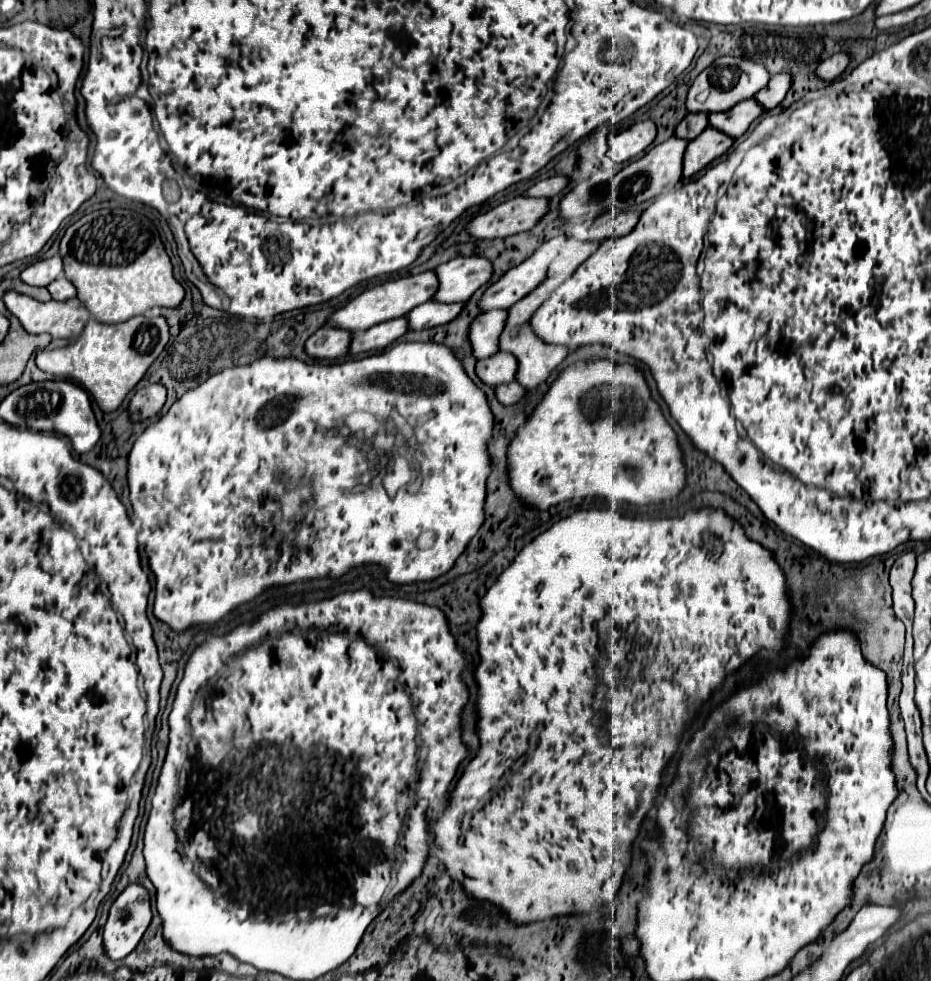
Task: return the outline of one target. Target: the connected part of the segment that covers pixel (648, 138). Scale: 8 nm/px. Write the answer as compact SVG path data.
M640 121L632 127L616 133L608 141L608 157L622 165L634 157L638 157L656 137L656 125L652 121Z

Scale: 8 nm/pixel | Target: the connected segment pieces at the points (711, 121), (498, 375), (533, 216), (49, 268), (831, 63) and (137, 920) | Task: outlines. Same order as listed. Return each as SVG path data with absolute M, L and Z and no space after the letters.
M754 99L740 101L736 107L732 107L728 111L708 115L708 127L718 129L732 139L738 139L750 127L750 123L754 119L758 119L762 113L764 113L764 109Z
M496 353L488 359L476 361L476 375L482 383L494 387L500 383L510 383L516 373L516 359L512 355Z
M514 197L492 207L486 213L472 217L466 225L466 233L476 239L504 239L522 231L528 231L546 213L548 199Z
M50 257L32 263L20 273L20 279L28 285L46 287L50 285L58 275L62 275L62 257Z
M836 53L836 55L832 55L830 59L826 59L826 61L822 61L822 63L818 65L816 77L822 79L822 81L826 81L826 83L830 83L830 81L834 81L836 77L840 77L840 73L848 67L848 61L850 61L848 55Z
M128 885L112 903L104 925L104 955L110 961L120 961L142 939L150 925L152 909L150 895L142 885Z

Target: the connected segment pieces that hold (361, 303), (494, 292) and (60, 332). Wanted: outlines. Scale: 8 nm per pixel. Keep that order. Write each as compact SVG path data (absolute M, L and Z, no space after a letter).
M424 271L418 275L410 275L410 277L402 277L402 279L392 279L380 285L374 285L370 289L366 289L364 293L356 295L354 299L350 299L344 307L336 309L330 317L328 317L328 325L332 327L344 327L344 331L352 331L352 333L360 333L366 331L372 325L378 325L382 321L388 319L396 319L406 315L412 307L426 303L434 291L436 291L438 283L436 283L436 275L434 271Z
M556 237L552 241L546 241L532 257L528 257L524 263L512 267L506 271L496 283L492 283L482 299L478 301L480 311L490 311L490 309L508 309L512 303L520 301L536 283L544 281L548 263L556 257L556 251L564 245L566 237Z
M8 291L8 293L4 295L4 303L6 303L8 311L18 317L18 321L22 323L22 327L24 327L26 331L36 333L36 335L38 335L38 333L50 333L50 335L56 337L56 339L76 339L76 337L82 333L86 321L90 319L90 313L86 311L86 307L84 307L76 297L74 297L74 299L68 299L68 301L54 301L54 299L52 299L52 301L42 303L42 301L38 301L38 299L28 297L28 295Z

